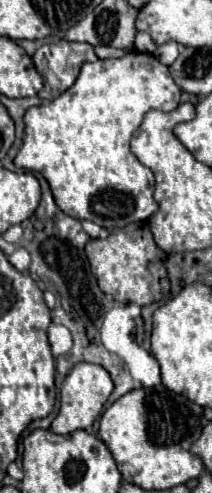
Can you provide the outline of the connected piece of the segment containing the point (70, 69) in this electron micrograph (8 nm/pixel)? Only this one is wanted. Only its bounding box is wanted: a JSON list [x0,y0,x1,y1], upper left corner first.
[32,40,98,100]

